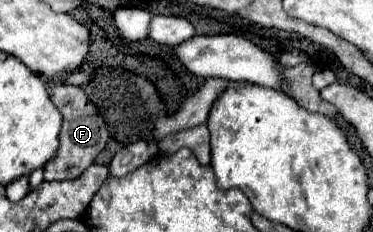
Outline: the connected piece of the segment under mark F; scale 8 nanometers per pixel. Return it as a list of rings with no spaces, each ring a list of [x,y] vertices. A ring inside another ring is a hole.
[[[56,85],[50,89],[50,97],[52,97],[52,103],[60,109],[64,123],[62,123],[62,131],[60,131],[58,155],[44,167],[44,179],[46,181],[76,179],[84,169],[88,169],[94,163],[98,153],[104,151],[110,133],[106,129],[104,119],[98,113],[98,109],[90,103],[90,99],[86,97],[82,87]]]

